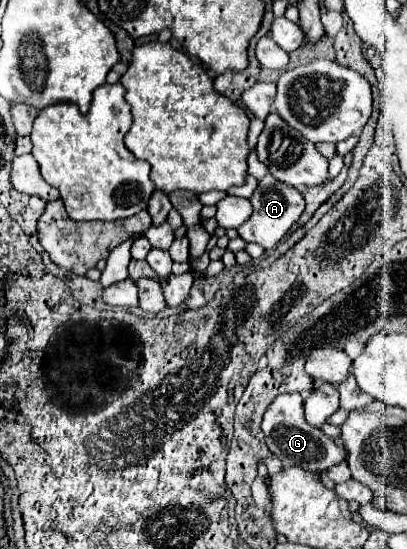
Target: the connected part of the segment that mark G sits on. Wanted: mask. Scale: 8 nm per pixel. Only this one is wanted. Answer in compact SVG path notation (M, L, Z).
M280 394L274 398L262 420L262 432L266 436L268 450L282 460L284 466L302 466L312 472L324 472L334 464L346 460L344 446L338 446L320 428L314 428L304 418L304 402L300 394Z

